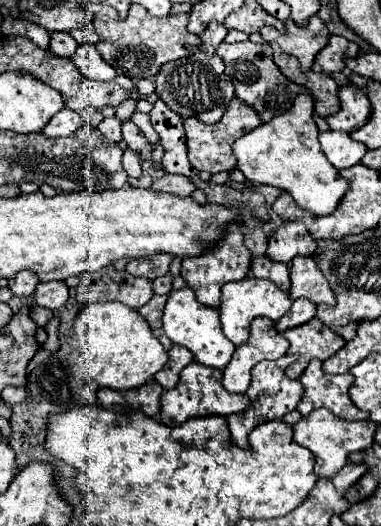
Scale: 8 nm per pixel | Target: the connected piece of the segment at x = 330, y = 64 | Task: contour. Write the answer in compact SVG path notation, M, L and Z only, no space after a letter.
M330 36L330 42L320 54L316 56L316 62L326 74L340 72L344 68L344 58L354 58L358 54L358 44L342 38L342 36Z

